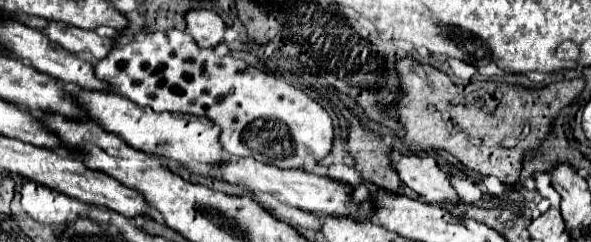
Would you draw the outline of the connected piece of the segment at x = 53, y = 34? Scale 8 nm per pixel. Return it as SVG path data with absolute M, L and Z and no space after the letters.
M47 21L47 27L43 29L43 33L55 41L59 47L69 49L71 53L89 49L93 53L95 59L103 59L111 47L113 47L113 39L103 39L99 37L95 31L87 31L87 29L79 29L61 21Z

